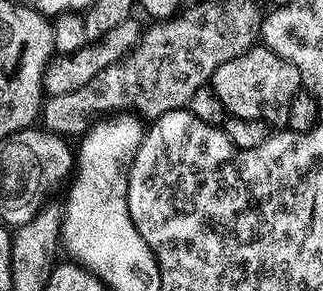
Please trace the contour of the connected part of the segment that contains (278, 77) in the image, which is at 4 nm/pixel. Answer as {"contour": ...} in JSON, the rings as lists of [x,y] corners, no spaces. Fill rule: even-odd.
{"contour":[[[263,44],[253,45],[242,56],[234,56],[234,60],[226,60],[212,73],[210,84],[231,117],[262,120],[273,128],[287,127],[290,100],[302,90],[298,68]]]}

